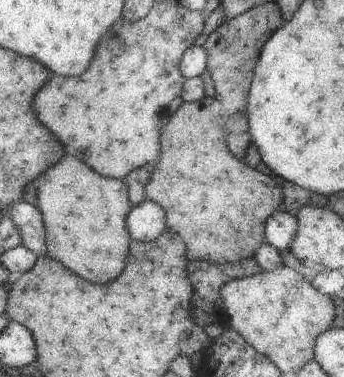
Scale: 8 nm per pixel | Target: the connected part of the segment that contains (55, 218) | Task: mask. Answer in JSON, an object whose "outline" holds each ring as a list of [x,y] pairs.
{"outline":[[[74,156],[64,158],[64,162],[56,164],[48,174],[44,174],[40,186],[40,210],[43,212],[48,234],[48,256],[64,262],[70,270],[76,270],[82,278],[88,278],[98,284],[106,284],[116,280],[126,268],[126,256],[132,240],[126,218],[133,209],[128,186],[124,180],[104,178],[96,170],[92,170],[86,162],[80,162]]]}

